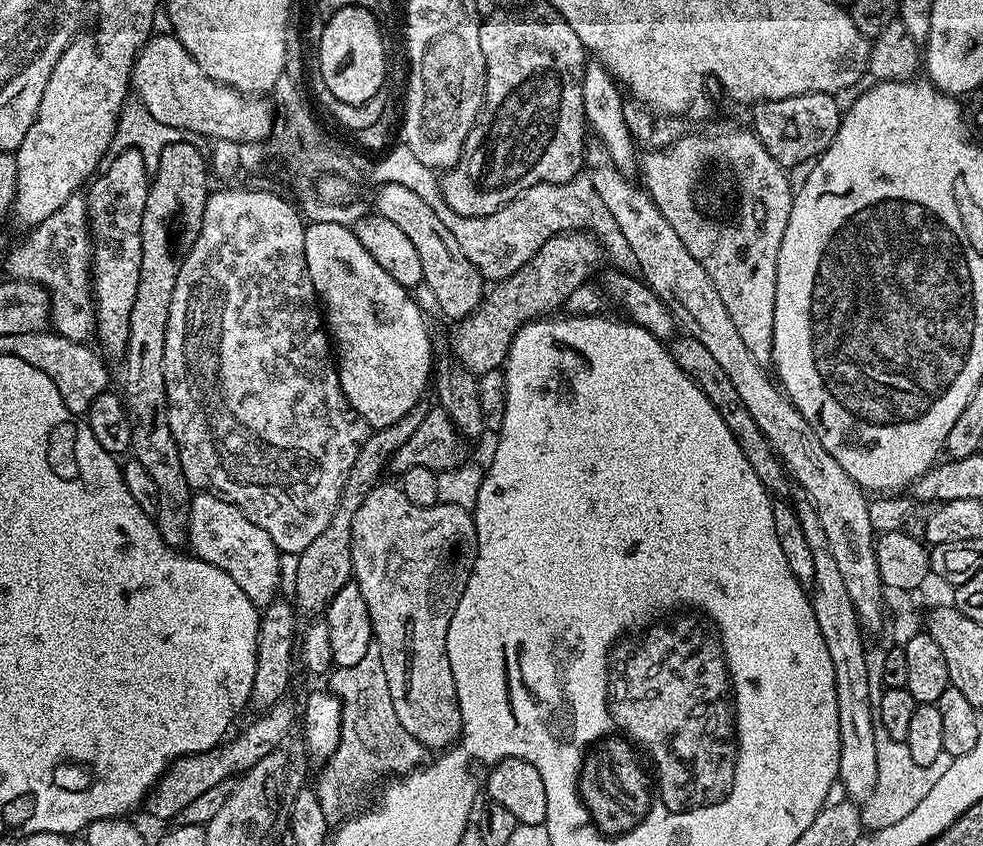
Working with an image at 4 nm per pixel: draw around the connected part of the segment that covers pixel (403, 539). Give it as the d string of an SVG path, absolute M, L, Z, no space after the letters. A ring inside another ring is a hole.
M381 482L374 490L370 490L366 502L362 502L362 506L358 506L358 514L354 514L350 554L354 582L362 590L362 598L366 598L372 623L372 639L378 646L378 654L382 654L382 667L386 670L386 682L390 686L390 698L394 702L394 714L398 714L398 722L402 722L404 729L409 734L414 734L414 738L418 738L418 742L425 750L451 748L460 738L462 718L458 706L458 694L454 690L454 674L450 674L450 658L446 654L446 630L450 630L450 618L454 618L454 610L458 610L458 598L462 598L462 590L466 590L466 582L476 561L476 527L472 521L471 511L441 503L416 506L406 498L400 486Z

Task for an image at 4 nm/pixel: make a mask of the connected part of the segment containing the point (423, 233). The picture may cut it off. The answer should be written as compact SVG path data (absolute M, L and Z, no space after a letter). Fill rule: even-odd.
M382 184L375 191L375 211L390 222L394 222L394 226L398 226L398 230L402 230L402 234L406 234L406 238L410 238L410 242L414 242L414 250L418 250L418 258L422 262L422 270L424 271L423 283L428 284L433 298L448 311L448 316L452 319L452 322L465 320L469 314L480 307L482 299L480 271L469 262L466 254L462 254L458 242L454 242L454 234L450 234L450 230L446 230L446 226L442 226L438 214L434 214L434 210L430 210L430 206L426 206L426 202L422 202L422 198L418 198L418 194L414 194L414 190L406 190L406 186L401 184Z

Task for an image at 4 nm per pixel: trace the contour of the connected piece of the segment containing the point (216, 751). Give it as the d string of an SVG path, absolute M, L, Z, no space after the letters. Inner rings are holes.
M288 698L276 701L271 708L257 715L260 717L249 726L248 732L242 733L241 736L233 735L227 742L210 749L209 752L181 756L179 760L173 760L160 775L155 788L148 793L142 805L143 811L148 811L160 820L175 821L180 812L186 810L186 806L190 806L194 798L206 794L206 790L214 790L214 786L218 786L222 781L232 780L239 774L249 772L254 765L262 762L262 758L266 758L266 754L277 751L289 739L288 731L298 716L297 705L295 708L290 701Z

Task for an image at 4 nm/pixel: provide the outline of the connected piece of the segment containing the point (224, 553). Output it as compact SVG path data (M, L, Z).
M197 491L192 497L188 544L196 559L205 560L210 566L218 566L218 570L230 574L257 609L262 610L277 599L282 553L274 546L274 538L270 538L262 526L254 526L236 504L229 504L211 492Z

